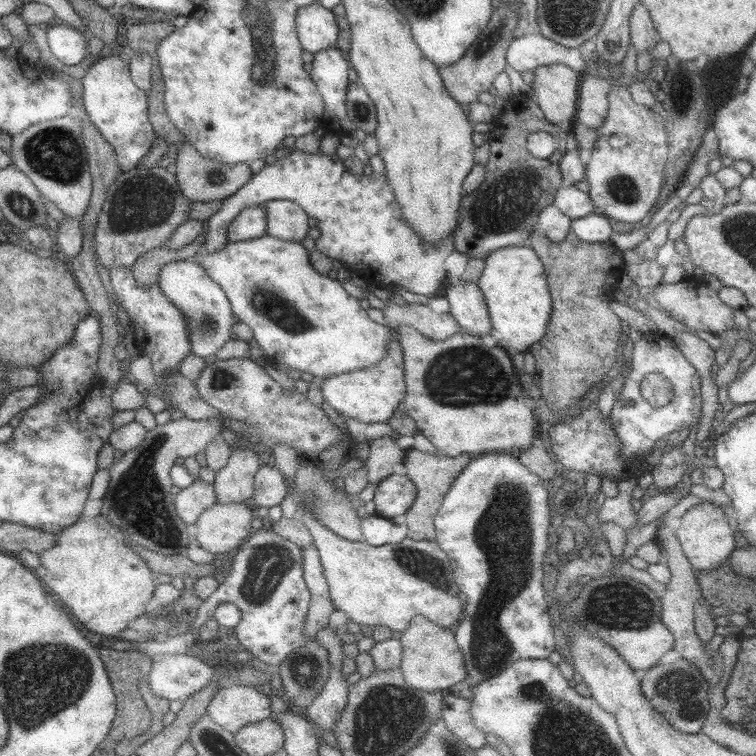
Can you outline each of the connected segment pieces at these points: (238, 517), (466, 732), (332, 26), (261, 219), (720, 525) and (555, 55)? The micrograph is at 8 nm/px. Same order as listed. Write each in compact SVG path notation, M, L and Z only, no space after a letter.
M249 503L214 504L206 510L196 522L198 533L194 538L201 548L218 554L236 550L254 532L252 528L252 510Z
M448 693L444 696L442 714L448 730L457 736L458 740L462 740L466 746L476 750L486 745L487 734L474 726L470 707L472 707L470 699Z
M320 3L302 6L297 12L295 24L304 51L314 55L337 46L340 30L334 13Z
M264 203L244 208L228 226L228 242L260 238L267 234L267 228Z
M705 499L696 506L690 506L682 516L680 528L674 534L695 572L716 571L720 566L727 564L729 555L737 548L735 532L730 529L729 520L722 506Z
M528 30L523 38L515 39L506 55L507 64L520 74L550 64L564 64L580 76L587 73L600 74L597 65L590 58L584 58L578 48L562 47L541 36L539 31Z

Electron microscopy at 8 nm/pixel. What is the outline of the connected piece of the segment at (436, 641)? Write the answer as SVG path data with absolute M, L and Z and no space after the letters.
M422 615L415 616L399 638L403 647L401 671L412 688L421 691L446 691L466 679L464 656L452 628L442 628Z

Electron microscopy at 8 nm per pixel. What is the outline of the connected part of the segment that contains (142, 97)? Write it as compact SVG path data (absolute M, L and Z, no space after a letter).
M119 56L95 61L80 81L83 85L83 106L88 117L114 147L120 171L133 171L141 165L157 137L148 116L148 94L136 86L129 72L129 65Z

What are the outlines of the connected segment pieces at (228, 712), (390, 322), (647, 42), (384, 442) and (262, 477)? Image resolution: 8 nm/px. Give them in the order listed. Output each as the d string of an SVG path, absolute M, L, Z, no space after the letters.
M242 684L219 689L207 708L207 715L233 735L247 724L270 719L271 714L268 695Z
M392 303L383 312L386 326L392 330L406 324L434 340L446 340L450 335L462 332L462 328L450 313L436 314L426 304L406 303L405 306L399 306Z
M638 3L633 9L629 28L630 44L636 48L637 54L640 52L652 52L660 41L659 35L653 25L651 14L642 4Z
M388 435L371 440L370 454L365 461L369 482L377 485L391 475L396 464L405 462L406 452L407 442L397 442Z
M260 465L255 476L255 491L252 503L269 510L277 508L289 493L286 478L275 466Z

